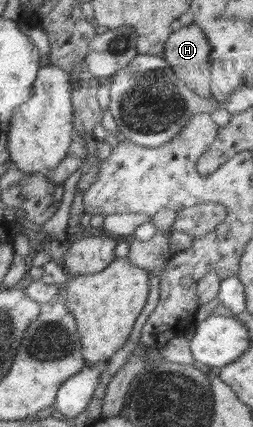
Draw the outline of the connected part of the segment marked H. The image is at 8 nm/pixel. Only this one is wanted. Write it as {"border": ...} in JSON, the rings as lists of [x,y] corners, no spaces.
{"border":[[[195,23],[187,27],[181,27],[174,31],[164,43],[162,57],[172,67],[176,75],[181,78],[199,97],[205,100],[213,100],[211,91],[210,63],[208,62],[211,46],[204,31]]]}

